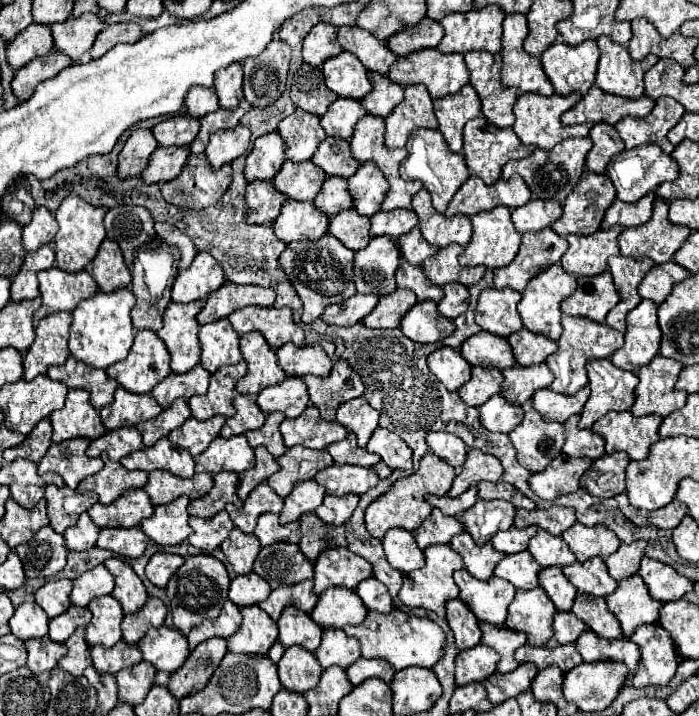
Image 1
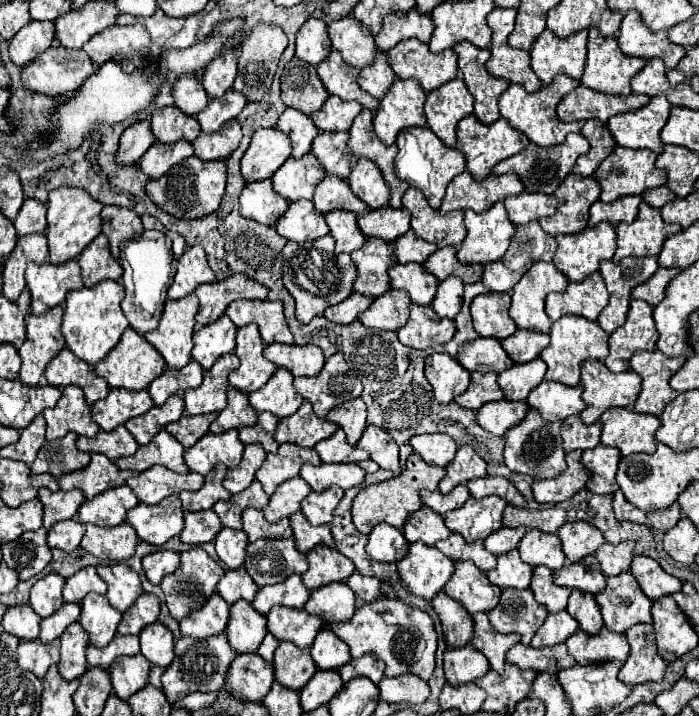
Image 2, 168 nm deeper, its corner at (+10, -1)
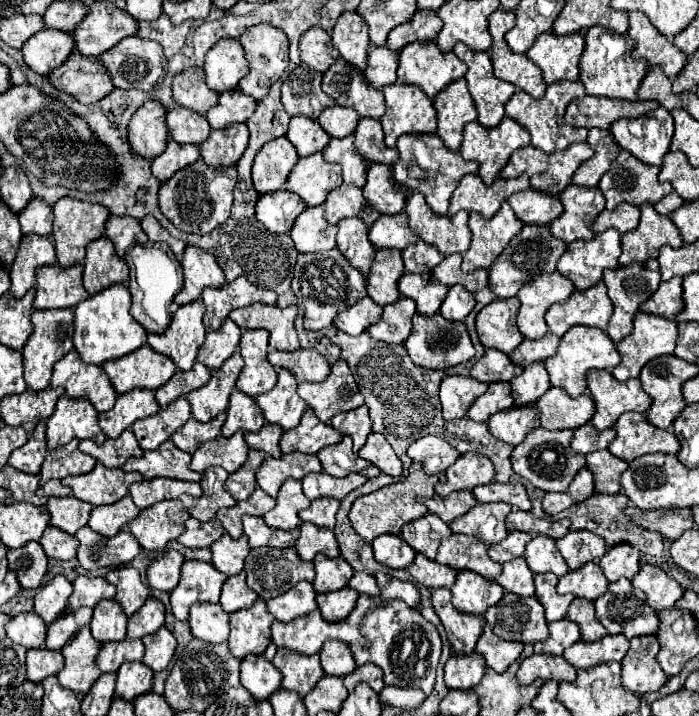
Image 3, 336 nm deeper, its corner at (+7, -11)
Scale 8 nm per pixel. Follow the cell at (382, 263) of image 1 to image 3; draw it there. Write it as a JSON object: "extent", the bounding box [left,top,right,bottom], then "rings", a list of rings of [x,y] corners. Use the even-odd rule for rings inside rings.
{"extent":[367,248,405,306],"rings":[[[389,248],[377,250],[375,262],[371,266],[371,274],[367,276],[369,296],[379,306],[397,302],[401,298],[397,290],[397,282],[403,274],[405,274],[405,266],[403,266],[403,258],[399,250],[389,250]]]}

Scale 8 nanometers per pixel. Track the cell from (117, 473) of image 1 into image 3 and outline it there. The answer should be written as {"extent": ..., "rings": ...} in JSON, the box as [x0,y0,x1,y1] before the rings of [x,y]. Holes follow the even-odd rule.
{"extent":[61,462,143,506],"rings":[[[101,462],[89,474],[69,476],[61,482],[73,490],[73,496],[93,506],[103,506],[121,500],[129,492],[129,484],[143,480],[137,472],[123,472],[121,468],[107,468]]]}

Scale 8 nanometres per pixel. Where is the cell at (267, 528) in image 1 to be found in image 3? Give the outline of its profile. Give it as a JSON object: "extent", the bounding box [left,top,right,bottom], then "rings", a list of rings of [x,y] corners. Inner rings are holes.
{"extent":[243,516,273,548],"rings":[[[243,516],[243,532],[247,534],[251,548],[267,546],[273,536],[273,528],[269,528],[261,518],[255,516]]]}

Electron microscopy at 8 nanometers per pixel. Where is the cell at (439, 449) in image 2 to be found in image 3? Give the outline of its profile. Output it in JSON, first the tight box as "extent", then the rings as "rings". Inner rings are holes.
{"extent":[407,436,459,474],"rings":[[[423,436],[407,448],[407,456],[415,462],[421,462],[425,474],[437,474],[447,470],[459,458],[459,452],[443,438]]]}

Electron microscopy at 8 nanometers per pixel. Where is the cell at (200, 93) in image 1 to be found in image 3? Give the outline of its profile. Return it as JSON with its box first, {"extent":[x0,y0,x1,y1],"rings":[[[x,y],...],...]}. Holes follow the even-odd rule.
{"extent":[173,68,219,114],"rings":[[[187,68],[173,80],[173,98],[177,104],[195,110],[199,114],[207,114],[219,102],[219,92],[207,88],[203,68]]]}

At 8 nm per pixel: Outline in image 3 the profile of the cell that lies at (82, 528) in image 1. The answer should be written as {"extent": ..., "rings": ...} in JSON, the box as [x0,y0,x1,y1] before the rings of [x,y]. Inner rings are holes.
{"extent":[41,526,77,560],"rings":[[[49,526],[43,532],[41,546],[43,546],[45,554],[55,560],[71,560],[71,558],[75,558],[75,552],[77,552],[75,538],[55,526]]]}

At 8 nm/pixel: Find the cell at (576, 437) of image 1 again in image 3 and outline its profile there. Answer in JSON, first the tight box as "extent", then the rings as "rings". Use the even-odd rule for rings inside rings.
{"extent":[571,424,615,454],"rings":[[[585,424],[575,430],[575,436],[571,440],[571,448],[575,448],[575,452],[579,452],[579,454],[589,454],[595,450],[607,448],[613,438],[615,438],[613,428],[599,432],[599,430],[595,430],[593,424]]]}

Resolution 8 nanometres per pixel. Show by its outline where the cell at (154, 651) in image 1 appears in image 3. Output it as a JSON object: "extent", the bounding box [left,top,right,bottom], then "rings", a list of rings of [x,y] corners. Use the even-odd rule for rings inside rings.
{"extent":[143,626,177,672],"rings":[[[165,626],[159,632],[145,636],[143,644],[145,644],[143,664],[147,664],[155,672],[167,668],[167,664],[171,662],[171,658],[175,654],[175,648],[177,648],[175,636]]]}

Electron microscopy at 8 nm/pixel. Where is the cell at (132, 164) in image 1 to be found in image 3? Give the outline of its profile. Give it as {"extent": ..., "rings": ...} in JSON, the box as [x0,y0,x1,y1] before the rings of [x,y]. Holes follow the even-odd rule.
{"extent":[129,100,169,160],"rings":[[[147,100],[129,122],[129,144],[137,156],[153,160],[169,140],[165,108],[159,100]]]}

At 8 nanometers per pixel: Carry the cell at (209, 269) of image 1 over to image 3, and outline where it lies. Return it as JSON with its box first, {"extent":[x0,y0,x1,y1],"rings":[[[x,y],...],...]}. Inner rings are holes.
{"extent":[175,246,225,306],"rings":[[[187,246],[183,260],[183,276],[185,276],[185,284],[181,288],[181,292],[175,296],[175,302],[179,306],[189,304],[193,300],[201,298],[203,288],[219,288],[225,284],[225,276],[223,270],[219,268],[215,256],[211,256],[205,250],[199,250],[197,246]]]}

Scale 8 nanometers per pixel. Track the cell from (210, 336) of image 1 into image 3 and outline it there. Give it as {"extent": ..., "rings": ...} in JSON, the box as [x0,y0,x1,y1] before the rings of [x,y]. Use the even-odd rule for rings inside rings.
{"extent":[199,318,241,370],"rings":[[[227,318],[221,328],[207,332],[207,338],[199,348],[199,362],[209,370],[217,370],[237,350],[239,340],[241,328],[231,318]]]}

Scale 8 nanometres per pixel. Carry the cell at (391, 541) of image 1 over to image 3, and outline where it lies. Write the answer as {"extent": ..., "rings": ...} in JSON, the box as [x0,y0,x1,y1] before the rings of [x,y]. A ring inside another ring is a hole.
{"extent":[373,534,415,568],"rings":[[[381,534],[373,542],[373,554],[379,564],[389,568],[407,568],[413,564],[415,550],[397,534]]]}

